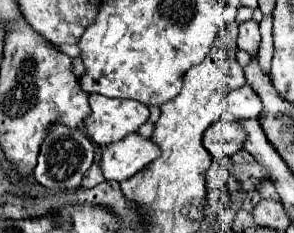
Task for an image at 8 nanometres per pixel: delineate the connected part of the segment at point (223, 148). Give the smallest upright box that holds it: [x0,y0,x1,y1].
[204,120,246,158]

